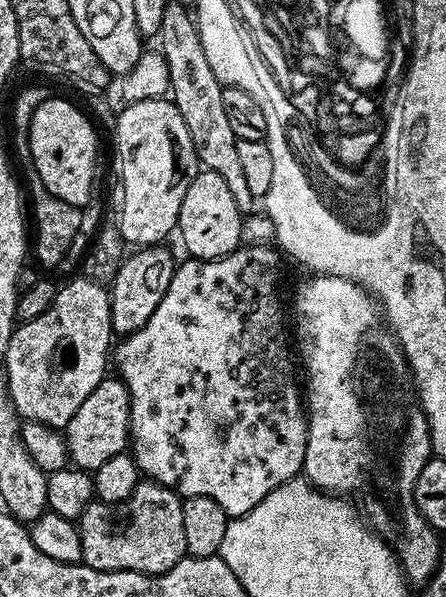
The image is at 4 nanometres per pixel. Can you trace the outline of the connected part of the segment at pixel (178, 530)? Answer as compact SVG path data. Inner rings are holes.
M141 479L125 500L108 504L96 500L80 515L82 563L99 572L145 572L159 576L186 555L186 534L182 523L184 500L173 487Z

